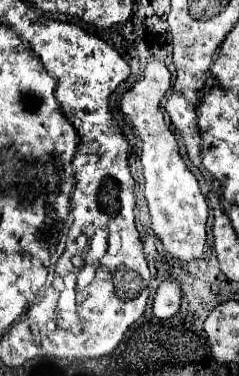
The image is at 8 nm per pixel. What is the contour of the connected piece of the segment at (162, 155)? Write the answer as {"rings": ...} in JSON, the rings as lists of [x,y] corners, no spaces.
{"rings":[[[154,60],[146,66],[146,76],[142,82],[136,82],[130,92],[122,96],[122,112],[132,120],[134,130],[142,138],[142,166],[146,178],[146,200],[152,216],[152,230],[162,240],[164,248],[180,260],[196,260],[202,256],[206,246],[206,220],[208,220],[208,204],[204,194],[200,192],[196,176],[188,170],[186,162],[178,152],[178,142],[174,132],[164,124],[164,114],[160,110],[160,102],[170,88],[170,72],[168,68]]]}

